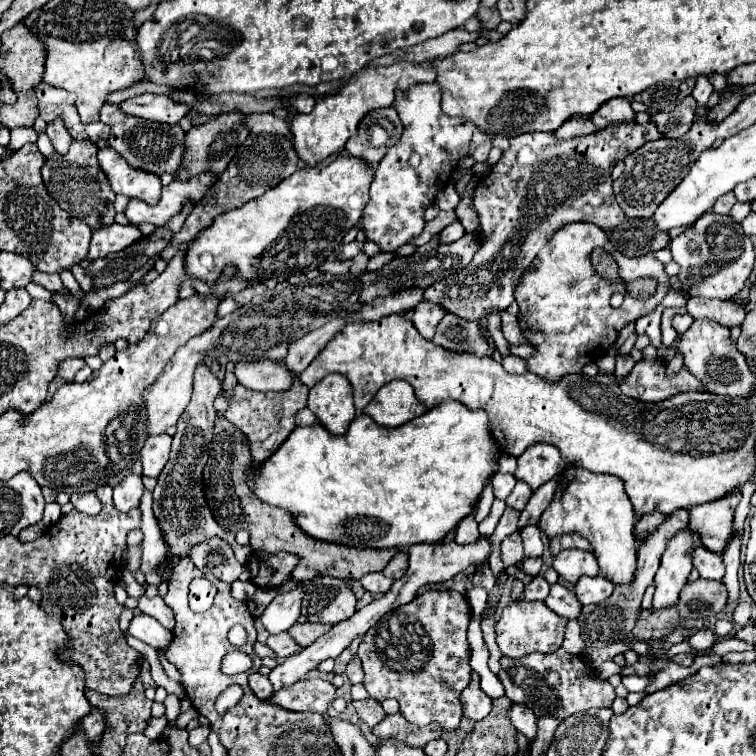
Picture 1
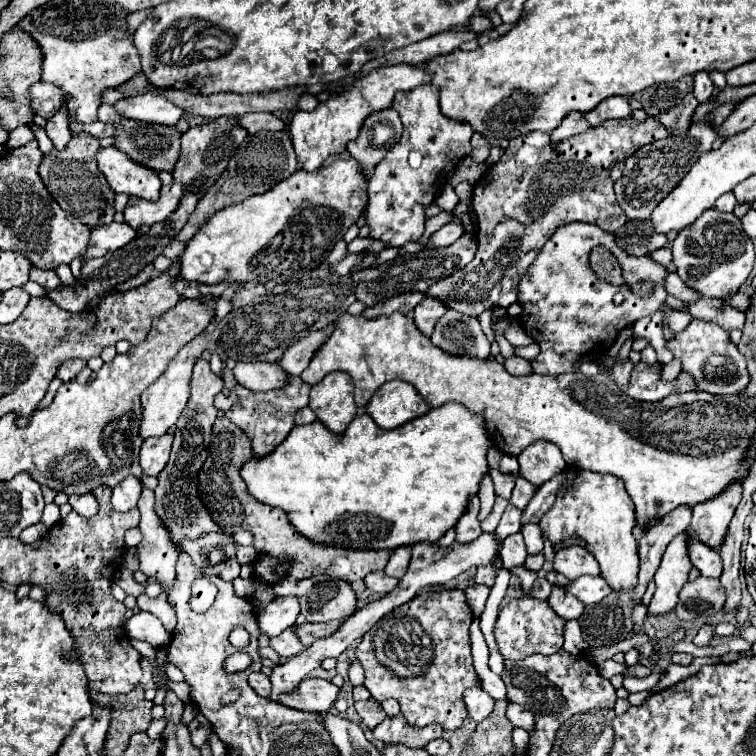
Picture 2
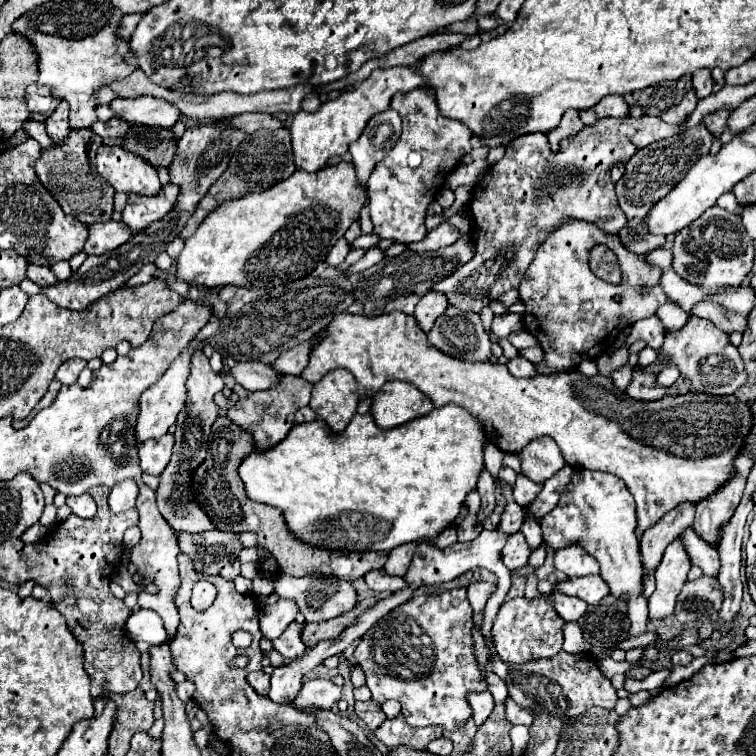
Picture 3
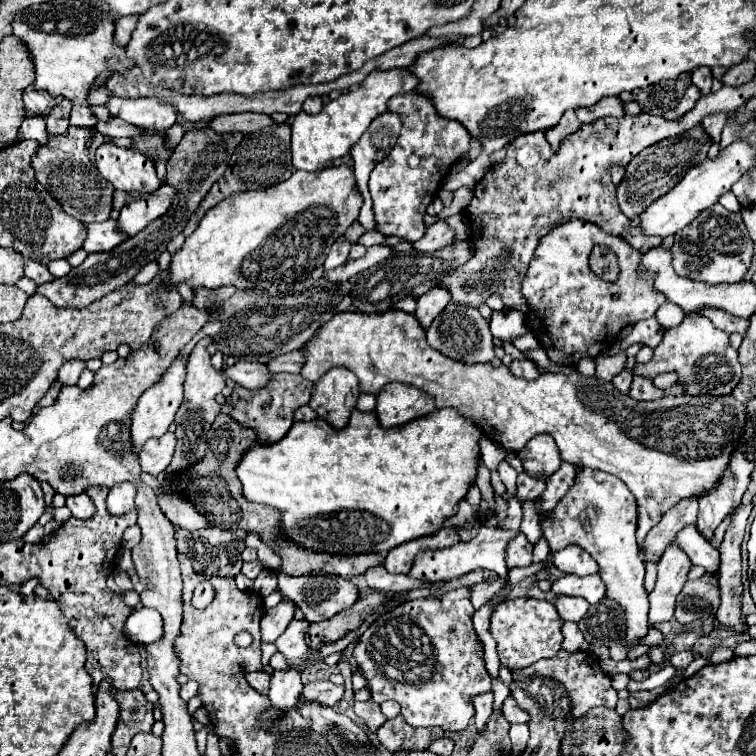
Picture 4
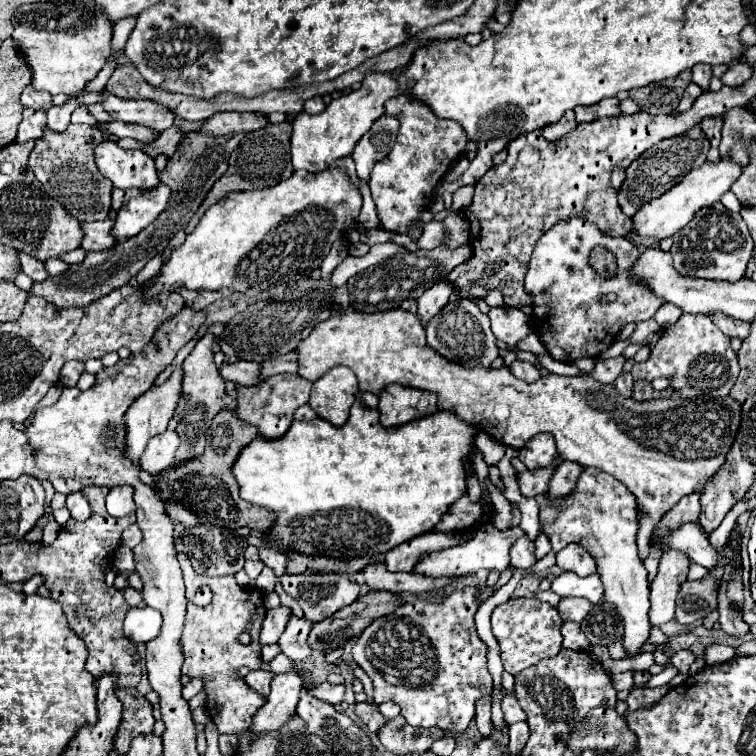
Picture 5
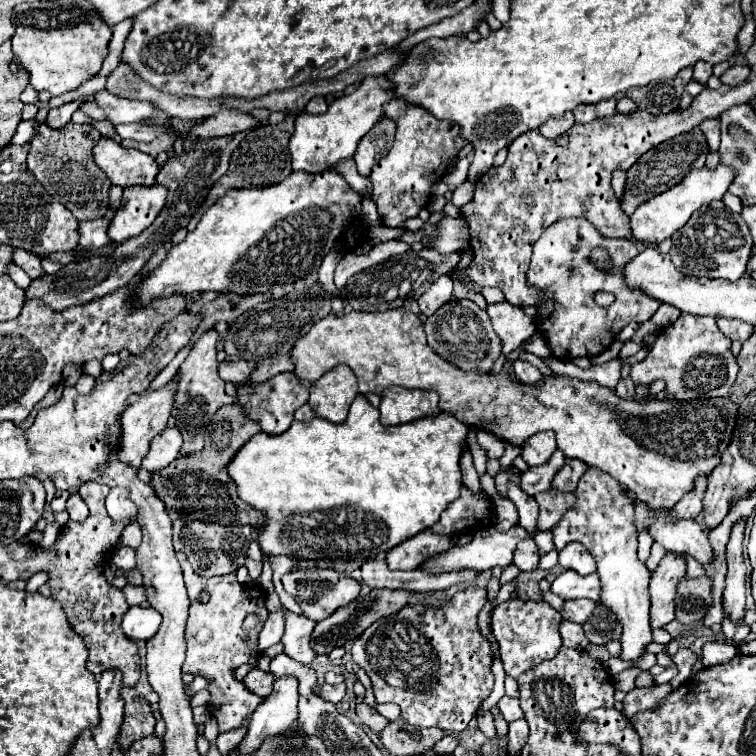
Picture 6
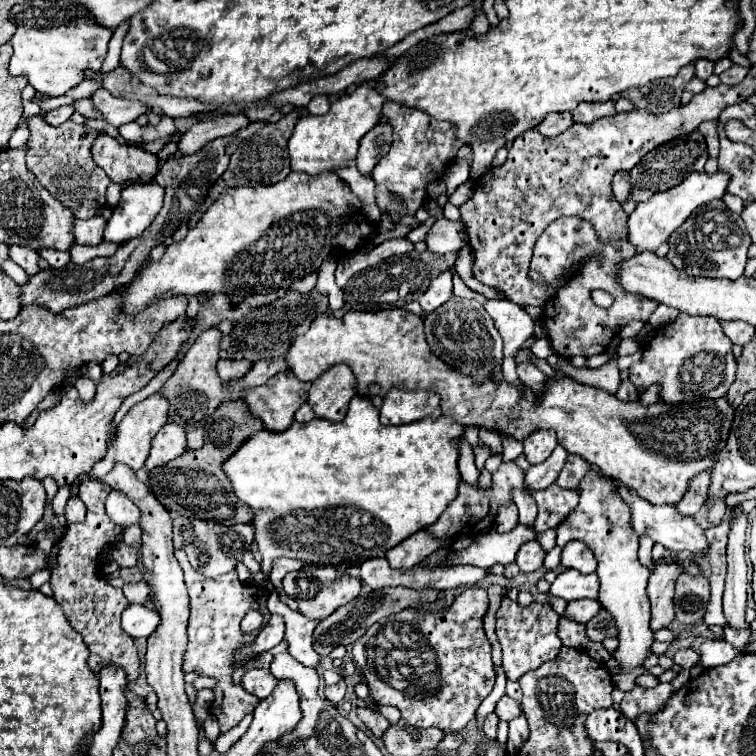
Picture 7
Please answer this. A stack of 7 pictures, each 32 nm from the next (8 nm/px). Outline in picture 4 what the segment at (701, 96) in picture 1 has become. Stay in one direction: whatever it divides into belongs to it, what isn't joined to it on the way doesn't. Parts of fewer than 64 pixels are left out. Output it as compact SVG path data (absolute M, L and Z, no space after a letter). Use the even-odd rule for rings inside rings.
M700 66L700 68L692 70L692 84L698 86L702 94L708 94L710 86L712 86L712 72L710 72L710 68Z

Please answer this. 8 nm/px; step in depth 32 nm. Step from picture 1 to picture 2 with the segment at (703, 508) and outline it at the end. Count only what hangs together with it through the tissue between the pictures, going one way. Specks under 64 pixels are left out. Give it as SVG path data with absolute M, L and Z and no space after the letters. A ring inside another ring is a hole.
M736 480L718 496L694 506L690 530L714 550L722 544L730 518L734 516L734 510L740 504L742 484L744 480Z

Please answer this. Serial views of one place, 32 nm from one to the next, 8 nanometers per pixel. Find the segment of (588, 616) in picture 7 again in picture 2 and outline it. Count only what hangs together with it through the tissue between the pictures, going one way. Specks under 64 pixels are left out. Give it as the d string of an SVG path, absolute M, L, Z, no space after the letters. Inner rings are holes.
M560 586L552 588L552 594L548 596L548 604L564 620L578 620L584 612L584 604L576 600L576 596L568 596L568 592L564 592Z

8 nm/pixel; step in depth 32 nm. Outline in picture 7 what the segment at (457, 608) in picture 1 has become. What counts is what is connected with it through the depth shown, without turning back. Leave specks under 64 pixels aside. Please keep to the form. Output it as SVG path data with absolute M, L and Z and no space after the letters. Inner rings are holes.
M472 586L468 588L466 592L462 592L454 604L450 606L450 610L442 612L442 614L416 614L410 622L408 622L408 610L400 612L400 614L392 614L380 622L376 622L374 626L370 626L366 630L366 634L354 644L352 648L352 658L354 662L358 664L358 668L362 670L362 674L366 676L366 684L372 692L372 698L376 704L386 704L386 706L396 706L400 712L402 712L402 720L406 720L406 724L414 726L414 728L440 728L444 732L460 732L476 714L476 708L480 706L480 702L492 692L494 688L494 680L496 680L496 674L494 674L494 666L492 666L492 658L490 658L490 642L486 638L486 632L484 632L484 616L488 612L488 596L486 596L486 590L480 588L480 586Z

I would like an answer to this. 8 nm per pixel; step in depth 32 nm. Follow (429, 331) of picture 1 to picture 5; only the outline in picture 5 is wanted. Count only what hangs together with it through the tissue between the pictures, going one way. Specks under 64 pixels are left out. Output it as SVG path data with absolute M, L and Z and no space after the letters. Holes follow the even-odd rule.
M438 280L430 290L426 290L418 300L418 316L426 324L452 296L452 284L448 280Z

